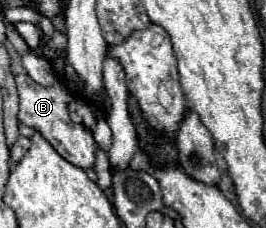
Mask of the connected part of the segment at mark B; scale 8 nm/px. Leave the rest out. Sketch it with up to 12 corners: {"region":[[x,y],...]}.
{"region":[[16,75],[20,123],[68,163],[90,169],[96,141],[68,117],[64,83]]}

